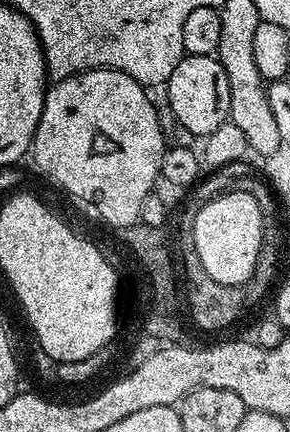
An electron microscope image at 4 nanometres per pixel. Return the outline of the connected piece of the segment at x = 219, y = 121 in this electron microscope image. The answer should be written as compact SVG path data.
M186 54L178 62L178 66L174 66L174 74L170 74L166 91L168 91L166 103L173 108L178 122L186 126L194 137L209 137L229 119L230 78L226 78L226 70L222 70L220 61L215 56Z

